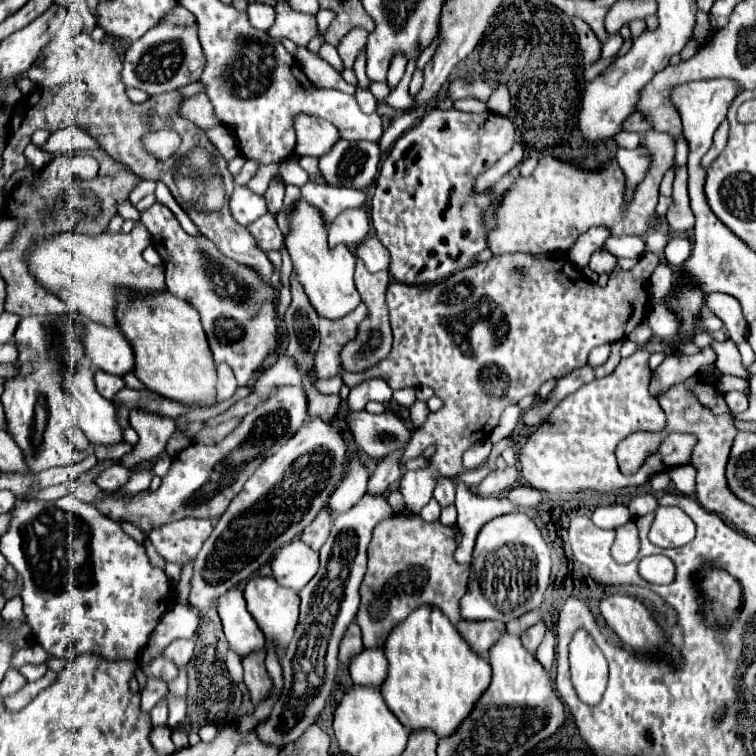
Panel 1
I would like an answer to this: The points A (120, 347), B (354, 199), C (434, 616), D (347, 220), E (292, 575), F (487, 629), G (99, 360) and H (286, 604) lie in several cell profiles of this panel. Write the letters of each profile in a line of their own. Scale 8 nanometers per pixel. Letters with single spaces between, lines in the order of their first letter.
A G
B
C
D
E
F
H

